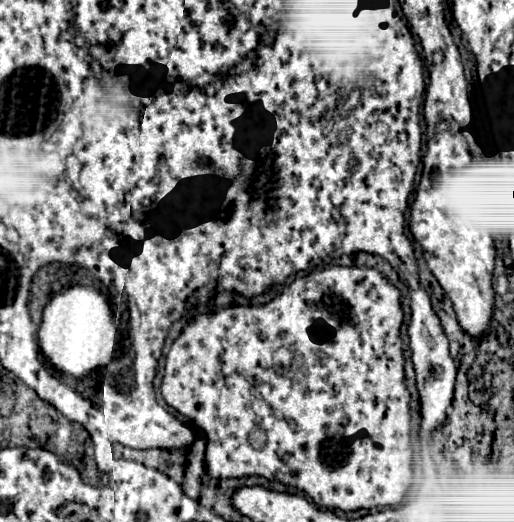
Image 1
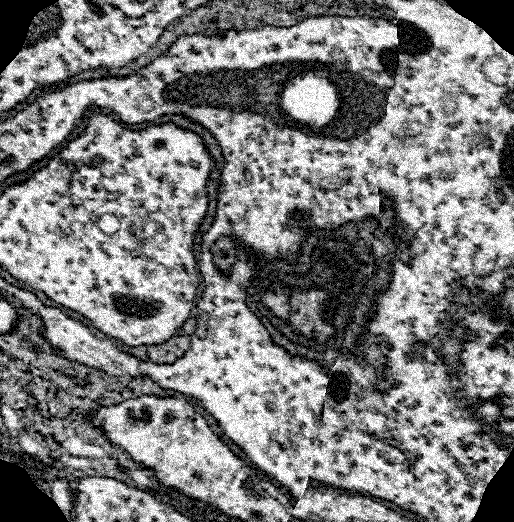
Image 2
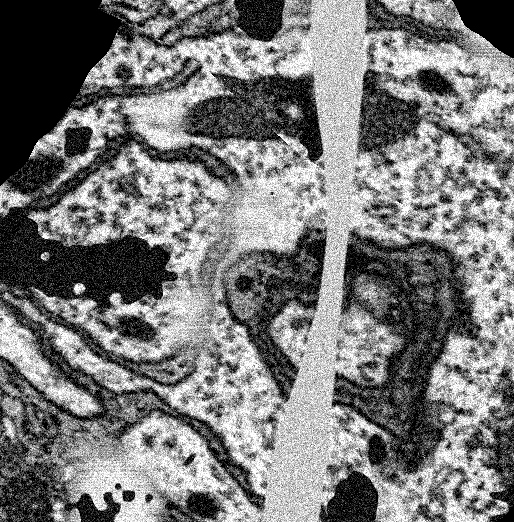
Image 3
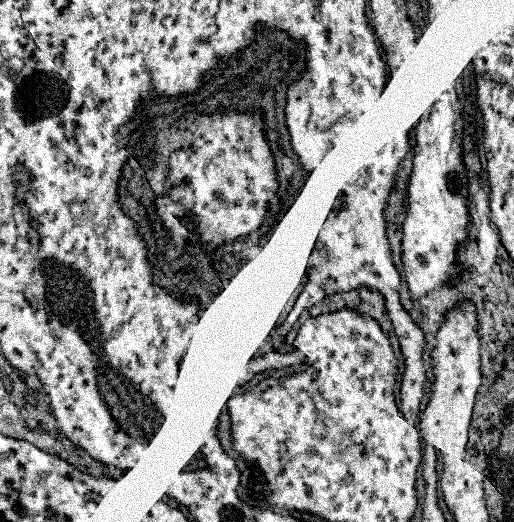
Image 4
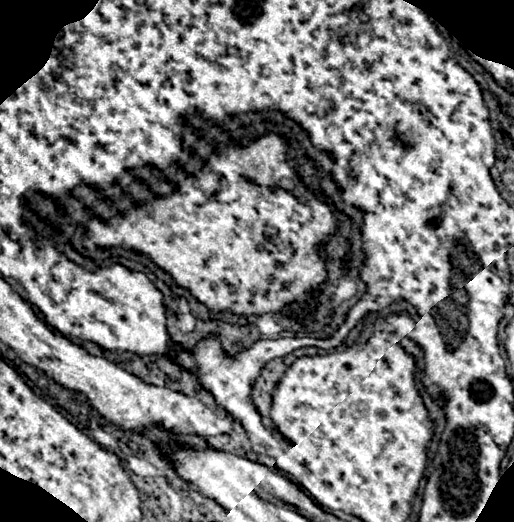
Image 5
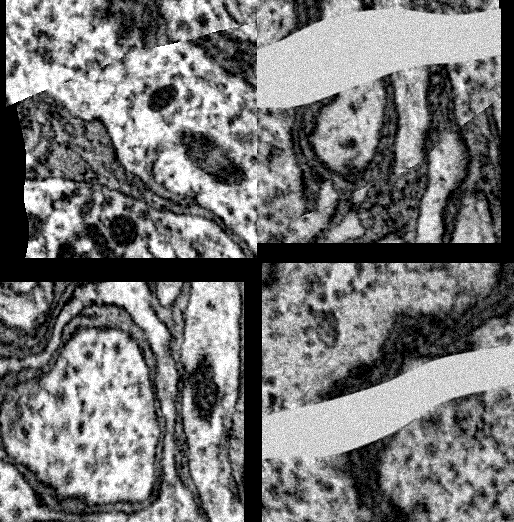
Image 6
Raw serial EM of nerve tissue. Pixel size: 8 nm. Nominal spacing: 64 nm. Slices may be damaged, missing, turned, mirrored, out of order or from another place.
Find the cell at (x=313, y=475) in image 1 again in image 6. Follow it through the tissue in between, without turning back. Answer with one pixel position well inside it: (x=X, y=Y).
(x=94, y=426)

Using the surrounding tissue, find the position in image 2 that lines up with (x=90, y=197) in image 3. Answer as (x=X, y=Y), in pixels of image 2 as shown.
(x=64, y=175)

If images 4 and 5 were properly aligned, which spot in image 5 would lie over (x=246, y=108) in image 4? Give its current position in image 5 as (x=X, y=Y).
(x=158, y=232)

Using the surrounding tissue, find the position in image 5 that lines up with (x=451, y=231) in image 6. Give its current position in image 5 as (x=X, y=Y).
(x=188, y=433)

